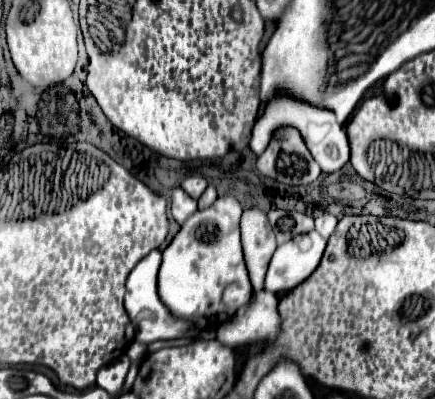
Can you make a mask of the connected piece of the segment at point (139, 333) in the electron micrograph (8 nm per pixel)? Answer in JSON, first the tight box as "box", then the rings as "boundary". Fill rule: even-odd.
{"box":[125,249,199,343],"boundary":[[[155,249],[147,257],[143,257],[137,267],[131,271],[127,279],[127,293],[125,293],[125,309],[131,317],[131,323],[135,325],[135,339],[141,343],[153,343],[159,339],[179,339],[179,337],[195,337],[199,329],[185,319],[179,319],[171,315],[171,311],[163,305],[157,293],[157,271],[161,265],[161,253]]]}

